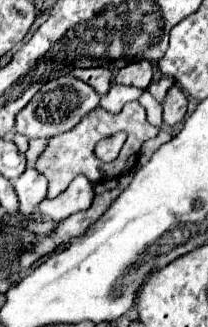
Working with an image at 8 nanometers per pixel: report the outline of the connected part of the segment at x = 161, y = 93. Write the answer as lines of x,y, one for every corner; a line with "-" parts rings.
161,77
157,83
150,83
149,92
156,100
158,100
158,103
162,105
165,101
165,93
167,93
167,89
173,87
173,85
175,85
173,79
169,79
169,77

